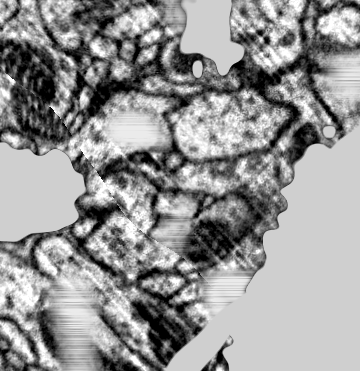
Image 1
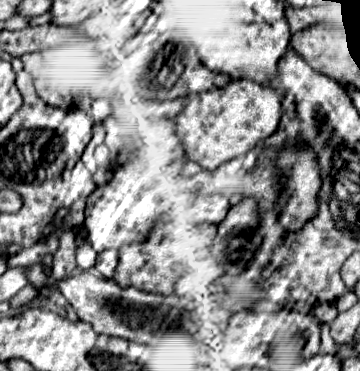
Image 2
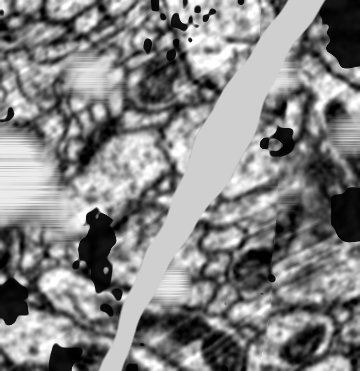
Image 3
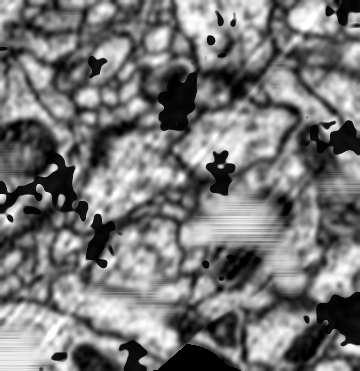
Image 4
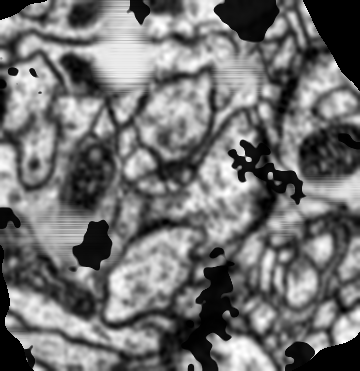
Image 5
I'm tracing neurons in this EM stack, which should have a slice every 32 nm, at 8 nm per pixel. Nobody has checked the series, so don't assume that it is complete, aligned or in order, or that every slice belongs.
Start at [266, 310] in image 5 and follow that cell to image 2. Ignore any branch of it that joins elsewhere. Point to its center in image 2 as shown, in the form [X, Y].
[146, 22]

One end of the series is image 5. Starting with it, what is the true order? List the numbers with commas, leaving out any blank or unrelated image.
5, 4, 1, 3, 2

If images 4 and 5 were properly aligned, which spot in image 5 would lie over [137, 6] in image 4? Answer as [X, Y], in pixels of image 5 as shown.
[302, 335]

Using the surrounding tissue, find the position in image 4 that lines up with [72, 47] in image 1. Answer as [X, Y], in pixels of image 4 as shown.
[64, 110]

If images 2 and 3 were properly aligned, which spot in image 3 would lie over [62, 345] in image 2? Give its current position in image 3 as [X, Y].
[38, 338]

